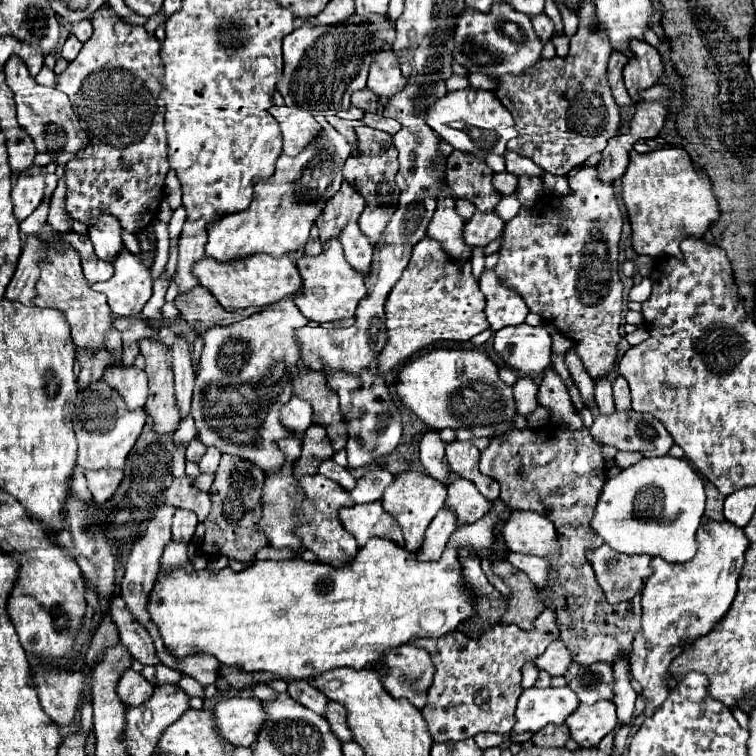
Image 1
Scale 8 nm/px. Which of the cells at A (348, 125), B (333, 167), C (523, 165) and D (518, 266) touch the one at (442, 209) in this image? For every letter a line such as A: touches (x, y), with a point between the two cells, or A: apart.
A: apart
B: apart
C: apart
D: apart

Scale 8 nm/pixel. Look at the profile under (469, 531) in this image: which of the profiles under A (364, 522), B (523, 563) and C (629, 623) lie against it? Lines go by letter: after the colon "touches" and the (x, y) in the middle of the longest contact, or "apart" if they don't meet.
A: touches (384, 538)
B: apart
C: touches (504, 504)

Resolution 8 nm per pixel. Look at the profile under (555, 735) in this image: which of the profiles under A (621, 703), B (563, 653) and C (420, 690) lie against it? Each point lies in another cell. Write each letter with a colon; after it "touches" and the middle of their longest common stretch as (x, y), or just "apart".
A: apart
B: apart
C: apart

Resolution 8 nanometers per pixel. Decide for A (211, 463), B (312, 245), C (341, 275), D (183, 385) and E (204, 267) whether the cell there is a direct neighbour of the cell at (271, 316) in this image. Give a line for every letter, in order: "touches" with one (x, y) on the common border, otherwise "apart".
A: touches (216, 448)
B: apart
C: touches (298, 309)
D: touches (191, 392)
E: touches (281, 300)

